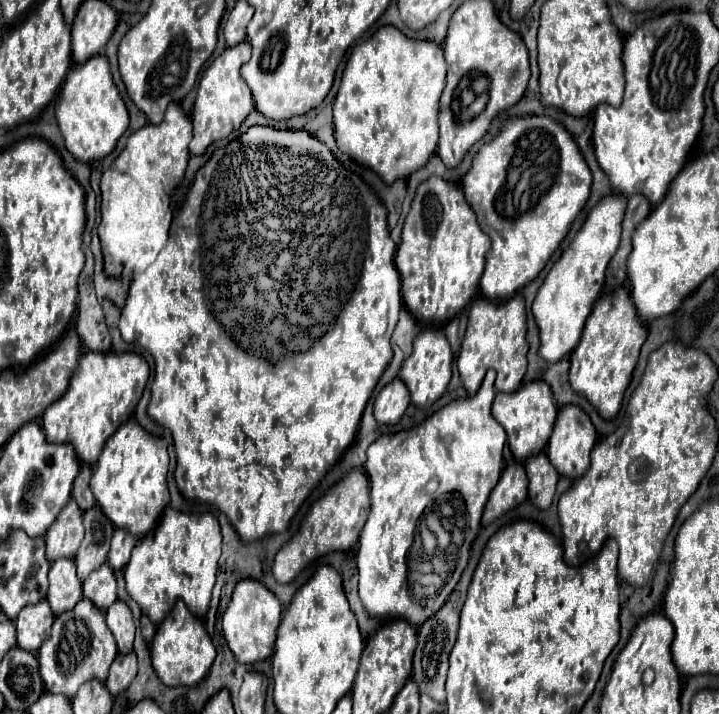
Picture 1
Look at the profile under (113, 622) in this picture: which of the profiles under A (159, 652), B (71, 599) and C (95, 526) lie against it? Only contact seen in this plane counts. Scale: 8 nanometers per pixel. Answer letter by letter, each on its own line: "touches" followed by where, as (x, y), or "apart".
A: apart
B: apart
C: apart

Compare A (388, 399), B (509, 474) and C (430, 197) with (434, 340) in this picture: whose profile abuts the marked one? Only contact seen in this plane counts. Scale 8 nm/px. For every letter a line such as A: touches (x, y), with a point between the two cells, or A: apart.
A: touches (406, 387)
B: apart
C: touches (434, 325)

